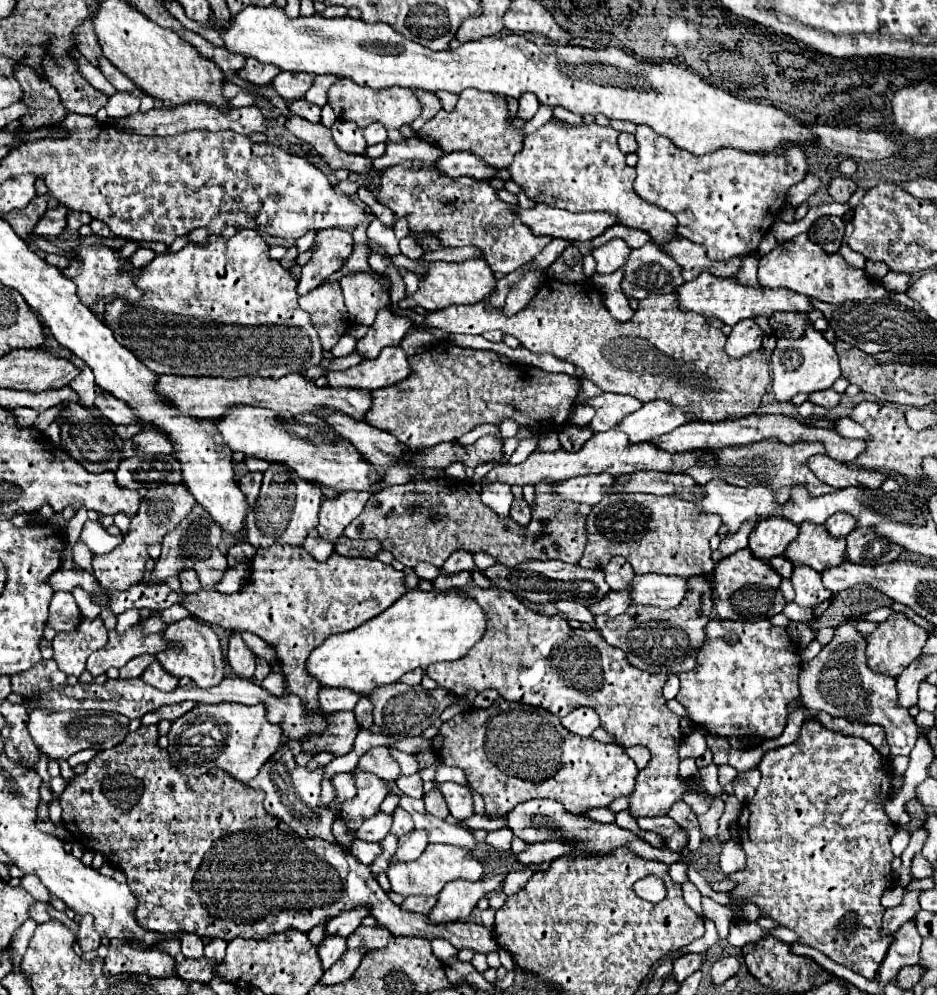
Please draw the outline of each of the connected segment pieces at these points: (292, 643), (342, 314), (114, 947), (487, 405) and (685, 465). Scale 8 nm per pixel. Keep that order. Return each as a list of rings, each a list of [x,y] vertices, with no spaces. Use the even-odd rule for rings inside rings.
[[[274,544],[270,548],[260,548],[256,552],[256,556],[252,560],[252,574],[250,574],[248,582],[244,584],[242,592],[236,592],[236,594],[202,590],[202,592],[198,592],[198,596],[184,596],[184,600],[182,600],[182,596],[172,592],[166,584],[160,584],[158,588],[146,588],[144,584],[136,584],[134,588],[130,588],[126,592],[108,592],[102,586],[98,586],[96,578],[92,574],[88,574],[86,570],[74,572],[74,570],[62,570],[62,568],[48,576],[48,584],[54,590],[72,590],[74,586],[82,586],[90,594],[106,592],[106,594],[110,594],[108,606],[114,614],[120,614],[128,608],[164,610],[176,602],[180,602],[190,610],[190,614],[194,614],[196,618],[202,618],[204,622],[218,624],[218,626],[234,630],[234,632],[252,632],[252,634],[260,636],[262,640],[266,640],[276,650],[276,656],[282,664],[284,678],[286,678],[286,692],[300,696],[304,700],[304,704],[312,710],[318,710],[316,696],[318,696],[320,688],[318,688],[318,684],[314,684],[314,680],[310,680],[310,676],[306,676],[306,670],[304,670],[304,662],[310,656],[310,652],[316,646],[320,646],[330,634],[346,632],[346,630],[352,630],[352,628],[364,624],[366,620],[370,620],[370,618],[378,616],[380,612],[384,612],[386,608],[390,608],[400,596],[404,596],[408,592],[408,586],[404,582],[404,572],[398,572],[396,568],[392,568],[390,564],[384,564],[380,560],[344,558],[344,556],[332,552],[332,556],[326,562],[318,562],[302,548],[290,548],[290,546],[282,546],[282,544]]]
[[[324,282],[306,296],[300,296],[300,308],[310,314],[324,350],[330,350],[352,324],[338,282]]]
[[[112,940],[108,944],[108,956],[104,958],[106,976],[112,974],[146,974],[152,978],[176,976],[176,962],[168,952],[144,950],[134,952],[124,940]]]
[[[450,342],[440,344],[434,348],[428,348],[426,352],[408,356],[410,364],[410,376],[394,386],[386,386],[380,390],[370,392],[372,394],[372,406],[366,412],[364,420],[380,430],[390,432],[396,436],[400,444],[404,444],[410,452],[422,450],[422,448],[432,448],[440,442],[456,442],[462,434],[470,432],[476,424],[500,424],[502,416],[504,418],[514,418],[520,427],[526,427],[534,433],[538,429],[542,434],[546,432],[558,432],[568,420],[570,412],[574,406],[574,398],[582,388],[582,380],[576,376],[568,374],[550,374],[540,368],[532,366],[514,366],[500,362],[498,354],[486,352],[486,350],[474,350],[474,348],[460,348]]]
[[[608,430],[608,432],[600,432],[594,434],[584,446],[582,450],[570,454],[566,450],[558,450],[558,452],[534,452],[528,456],[526,462],[518,464],[518,466],[510,466],[510,464],[498,464],[494,466],[486,476],[482,476],[482,480],[474,482],[478,486],[490,484],[490,482],[504,482],[508,486],[536,486],[542,480],[568,480],[568,478],[576,478],[576,476],[588,476],[588,474],[604,474],[610,472],[612,476],[620,476],[620,474],[630,474],[630,472],[638,472],[638,470],[662,470],[662,472],[686,472],[688,468],[692,468],[694,464],[700,462],[698,452],[704,450],[686,450],[686,452],[676,452],[670,454],[662,448],[658,448],[656,444],[650,442],[640,442],[640,444],[632,444],[628,440],[628,436],[624,432],[616,432],[616,430]]]

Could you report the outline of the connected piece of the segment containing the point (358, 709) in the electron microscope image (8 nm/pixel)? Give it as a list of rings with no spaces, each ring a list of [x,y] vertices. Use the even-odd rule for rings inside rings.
[[[362,696],[353,710],[360,729],[369,729],[369,726],[373,724],[372,710],[372,703],[367,696]]]

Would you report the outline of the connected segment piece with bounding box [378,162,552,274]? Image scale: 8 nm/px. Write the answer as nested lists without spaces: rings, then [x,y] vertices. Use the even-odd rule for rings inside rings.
[[[402,162],[382,172],[378,202],[388,206],[396,216],[408,216],[410,230],[416,234],[432,232],[444,246],[480,248],[490,268],[502,274],[518,270],[552,242],[550,236],[534,236],[512,212],[514,208],[504,204],[486,180],[438,176],[438,172],[426,172],[426,168],[406,168],[406,162]]]

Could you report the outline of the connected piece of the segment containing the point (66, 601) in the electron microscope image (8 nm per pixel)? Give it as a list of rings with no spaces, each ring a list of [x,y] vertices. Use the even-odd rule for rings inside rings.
[[[54,592],[46,626],[54,628],[56,632],[72,630],[72,628],[78,626],[80,618],[82,616],[78,612],[78,604],[74,602],[74,596],[70,592]]]

